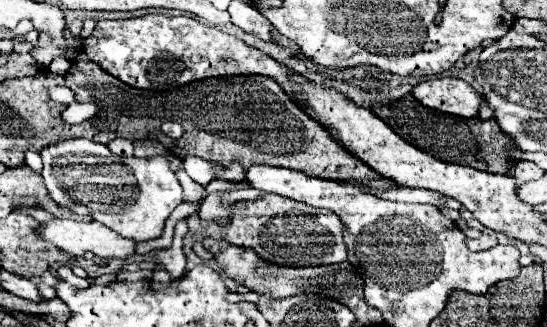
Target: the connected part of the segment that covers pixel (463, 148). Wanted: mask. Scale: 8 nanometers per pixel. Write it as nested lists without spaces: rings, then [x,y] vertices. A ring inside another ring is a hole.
[[[405,94],[401,100],[395,100],[391,104],[373,104],[373,114],[385,120],[385,124],[391,124],[391,128],[397,132],[397,136],[405,138],[405,142],[413,144],[415,148],[421,148],[423,152],[437,156],[445,162],[455,162],[461,166],[473,166],[489,174],[507,174],[509,166],[515,160],[509,160],[505,154],[509,148],[515,148],[511,138],[501,134],[497,122],[493,120],[477,120],[477,118],[459,118],[451,114],[441,114],[431,108],[425,108],[421,102],[417,102],[411,94]]]

